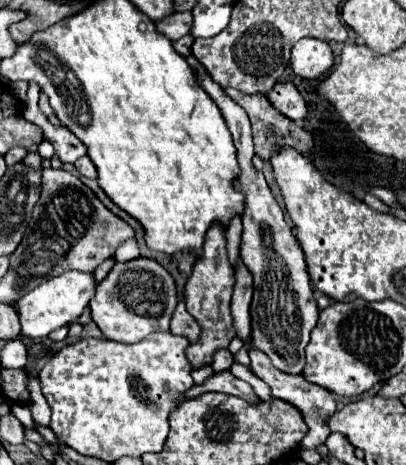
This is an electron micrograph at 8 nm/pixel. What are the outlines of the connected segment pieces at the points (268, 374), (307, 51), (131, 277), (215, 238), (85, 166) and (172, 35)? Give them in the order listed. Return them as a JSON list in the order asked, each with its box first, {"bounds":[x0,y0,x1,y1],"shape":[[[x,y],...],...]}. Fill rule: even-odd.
[{"bounds":[250,350,336,448],"shape":[[[250,350],[250,360],[252,360],[250,370],[252,370],[260,380],[264,380],[264,382],[272,388],[272,394],[274,394],[278,400],[284,400],[284,402],[292,404],[294,408],[298,408],[300,414],[304,416],[304,422],[306,422],[306,426],[308,426],[308,434],[304,436],[302,446],[304,446],[304,448],[312,448],[312,438],[328,438],[328,434],[330,434],[328,420],[330,420],[332,414],[336,412],[334,396],[332,396],[328,390],[324,390],[324,388],[320,388],[320,386],[316,386],[316,384],[304,380],[304,376],[288,376],[288,374],[284,374],[284,372],[278,372],[276,368],[272,368],[272,362],[268,360],[268,356],[264,356],[264,352],[260,352],[260,350]]]},{"bounds":[292,38,334,78],"shape":[[[316,38],[298,40],[292,48],[292,70],[300,78],[318,78],[320,74],[328,72],[334,64],[332,48],[326,42]]]},{"bounds":[90,258,176,344],"shape":[[[134,258],[130,262],[118,262],[110,274],[98,284],[90,302],[90,316],[102,334],[110,340],[132,344],[140,342],[152,332],[168,330],[172,312],[176,308],[174,278],[152,258]]]},{"bounds":[184,226,236,368],"shape":[[[212,226],[206,234],[204,252],[202,258],[196,260],[196,266],[192,270],[192,276],[186,282],[184,298],[186,298],[186,310],[194,316],[194,320],[200,324],[200,338],[198,342],[190,344],[186,348],[186,358],[192,364],[192,368],[202,368],[212,364],[214,352],[220,348],[228,348],[230,340],[236,336],[232,316],[230,316],[230,298],[234,290],[234,268],[228,262],[226,256],[226,236],[220,226]]]},{"bounds":[74,156,96,178],"shape":[[[88,156],[76,160],[74,166],[76,166],[76,170],[78,170],[82,176],[86,176],[86,178],[96,178],[96,168],[94,168],[92,160],[88,160]]]},{"bounds":[156,12,192,40],"shape":[[[178,12],[178,14],[172,14],[172,16],[156,22],[156,30],[170,40],[178,40],[178,38],[186,36],[190,26],[192,26],[192,12]]]}]

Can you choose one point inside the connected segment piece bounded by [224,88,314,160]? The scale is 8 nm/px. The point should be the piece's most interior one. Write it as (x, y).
(270, 130)

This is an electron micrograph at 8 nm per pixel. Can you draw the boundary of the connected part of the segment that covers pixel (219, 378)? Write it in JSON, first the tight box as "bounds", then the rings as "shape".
{"bounds":[186,370,260,404],"shape":[[[226,370],[226,372],[220,372],[220,374],[214,374],[214,376],[208,378],[206,384],[202,384],[202,386],[194,386],[192,392],[188,392],[186,398],[194,398],[194,396],[204,394],[204,392],[224,392],[224,394],[228,392],[228,394],[232,394],[232,396],[238,396],[238,398],[250,402],[250,404],[256,404],[256,400],[260,400],[260,398],[254,394],[254,390],[252,390],[252,386],[250,386],[248,382],[238,380],[238,378],[232,376],[228,370]]]}

